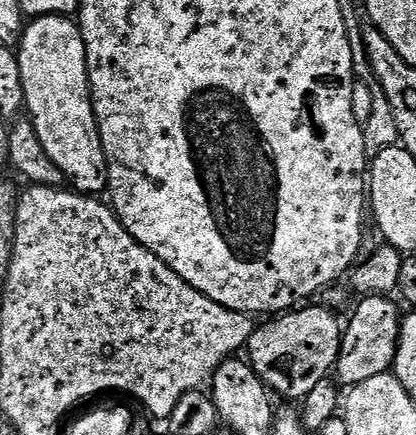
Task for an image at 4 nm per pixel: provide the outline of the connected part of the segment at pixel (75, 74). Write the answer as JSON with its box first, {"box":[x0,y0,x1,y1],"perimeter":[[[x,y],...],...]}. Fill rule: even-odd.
{"box":[16,16,109,194],"perimeter":[[[39,16],[30,19],[16,49],[21,81],[25,91],[25,108],[32,120],[43,149],[54,160],[55,166],[71,181],[72,187],[82,194],[101,194],[109,187],[109,163],[101,145],[97,116],[93,113],[93,97],[89,87],[89,67],[81,29],[67,16]]]}

